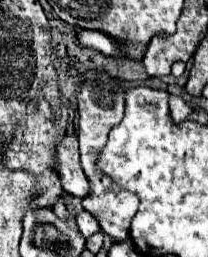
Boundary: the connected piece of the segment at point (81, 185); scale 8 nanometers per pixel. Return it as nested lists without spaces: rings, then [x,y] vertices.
[[[62,137],[56,145],[56,169],[60,173],[60,181],[64,191],[76,197],[90,195],[90,181],[80,165],[78,153],[78,139],[76,137]]]

